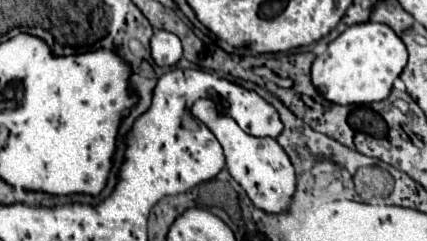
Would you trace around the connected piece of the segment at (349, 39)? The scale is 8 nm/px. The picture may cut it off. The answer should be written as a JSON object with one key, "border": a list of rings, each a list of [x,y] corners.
{"border":[[[355,24],[335,38],[311,66],[311,82],[333,104],[371,104],[389,96],[393,80],[407,64],[407,48],[387,24]]]}

